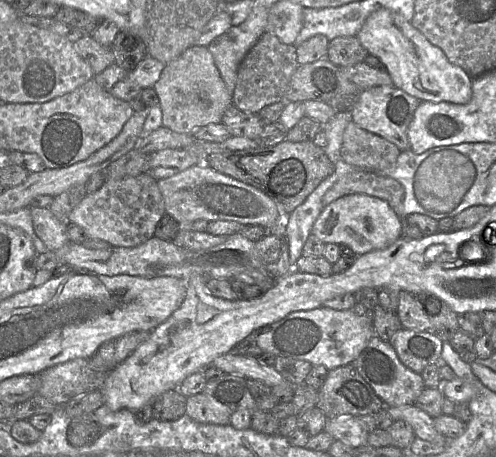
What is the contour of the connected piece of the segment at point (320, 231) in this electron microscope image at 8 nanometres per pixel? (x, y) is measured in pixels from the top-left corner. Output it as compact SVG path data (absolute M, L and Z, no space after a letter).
M351 194L325 206L311 230L325 244L347 245L357 256L384 249L402 237L405 219L399 217L390 205L377 197Z

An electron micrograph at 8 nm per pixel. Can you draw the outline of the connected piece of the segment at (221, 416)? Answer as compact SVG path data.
M198 393L187 398L186 415L202 424L230 425L232 411L205 393Z

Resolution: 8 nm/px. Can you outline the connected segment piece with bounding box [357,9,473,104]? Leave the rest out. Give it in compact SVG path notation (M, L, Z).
M389 9L371 13L357 37L369 54L382 60L394 87L421 101L455 104L470 102L473 78L461 67L453 64L439 47L433 45L399 13Z

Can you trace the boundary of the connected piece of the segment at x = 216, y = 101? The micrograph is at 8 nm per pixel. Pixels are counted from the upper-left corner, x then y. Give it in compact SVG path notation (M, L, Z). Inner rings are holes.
M195 45L166 65L154 85L163 112L163 126L174 132L191 134L196 128L220 123L226 109L233 104L232 93L221 77L207 46Z

